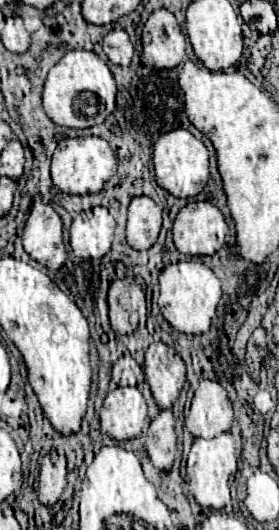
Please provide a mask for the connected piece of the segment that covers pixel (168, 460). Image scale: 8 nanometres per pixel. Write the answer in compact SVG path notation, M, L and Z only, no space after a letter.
M160 411L148 429L146 451L158 471L170 471L176 459L176 431L172 411Z

